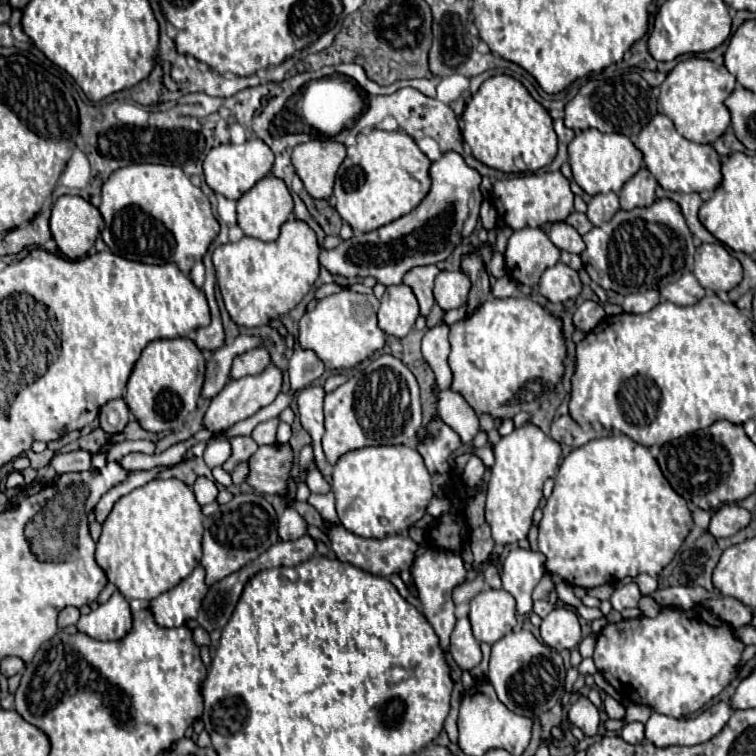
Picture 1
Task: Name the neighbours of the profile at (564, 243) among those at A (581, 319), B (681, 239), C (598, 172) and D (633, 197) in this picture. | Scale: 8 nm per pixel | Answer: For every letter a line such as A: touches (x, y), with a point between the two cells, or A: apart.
A: apart
B: touches (585, 245)
C: apart
D: apart

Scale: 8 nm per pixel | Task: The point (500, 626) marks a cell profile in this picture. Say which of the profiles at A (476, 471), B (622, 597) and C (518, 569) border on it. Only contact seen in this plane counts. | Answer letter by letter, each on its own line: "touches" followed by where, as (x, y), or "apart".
A: apart
B: apart
C: touches (514, 600)

